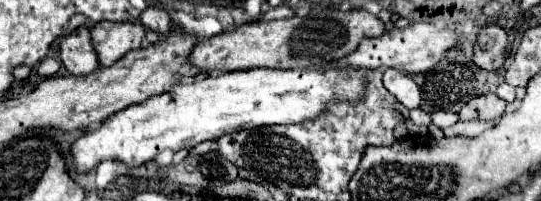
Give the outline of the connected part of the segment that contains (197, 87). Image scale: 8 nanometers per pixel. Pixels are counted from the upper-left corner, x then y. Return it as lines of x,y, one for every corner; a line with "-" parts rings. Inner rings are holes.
250,69
250,71
230,71
230,73
210,73
208,77
196,77
196,81
178,83
172,91
156,95
148,99
148,103
140,103
134,107
126,107
126,111
118,111
110,119
106,119
100,127
88,131
72,145
72,157
78,173
86,173
94,165
104,159
122,161
128,167
140,167
164,149
180,151
184,147
194,147
208,139
218,139
226,133
234,133
240,129
254,129
262,125
288,125
302,123
306,119
314,119
324,111
326,103
338,103
342,99
362,99
364,95
364,71
362,69
320,69
320,71
300,71
300,69

